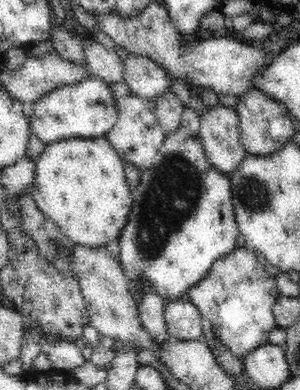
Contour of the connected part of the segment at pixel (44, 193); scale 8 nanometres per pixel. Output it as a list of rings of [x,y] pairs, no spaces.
[[[106,137],[58,140],[53,144],[46,144],[41,156],[35,160],[35,178],[30,190],[42,214],[55,222],[65,237],[69,237],[74,244],[99,249],[107,242],[119,238],[121,230],[129,222],[133,188],[128,185],[124,164],[122,157],[111,147]]]

